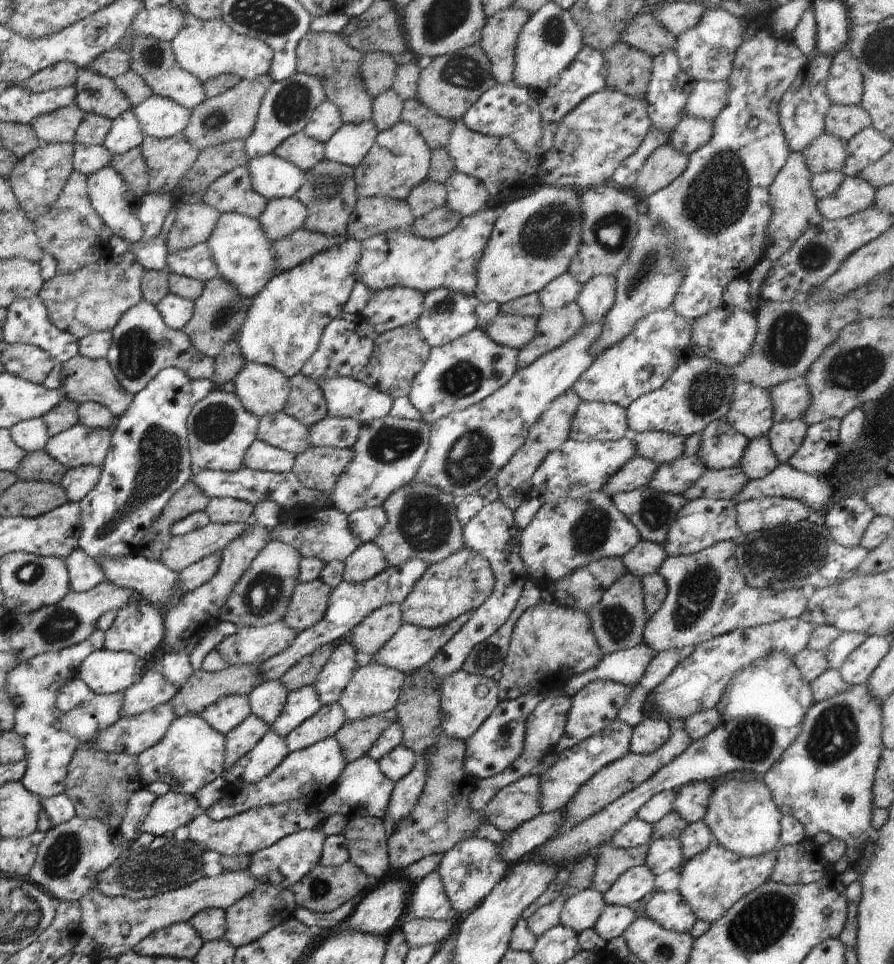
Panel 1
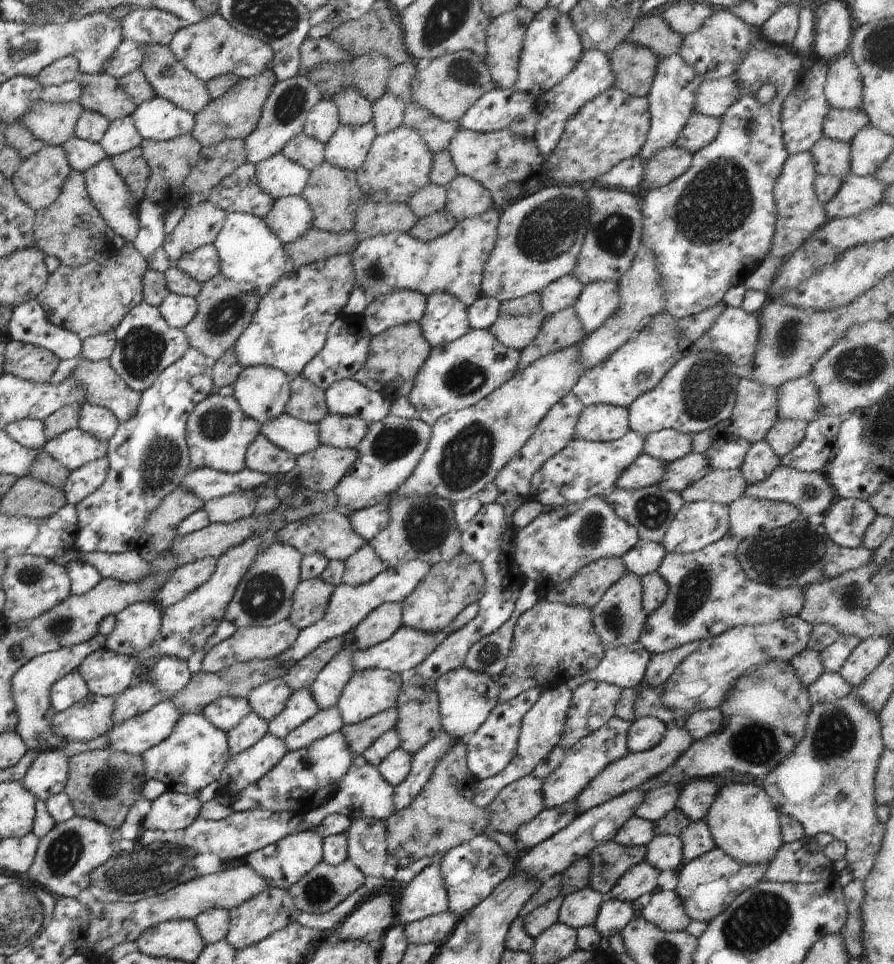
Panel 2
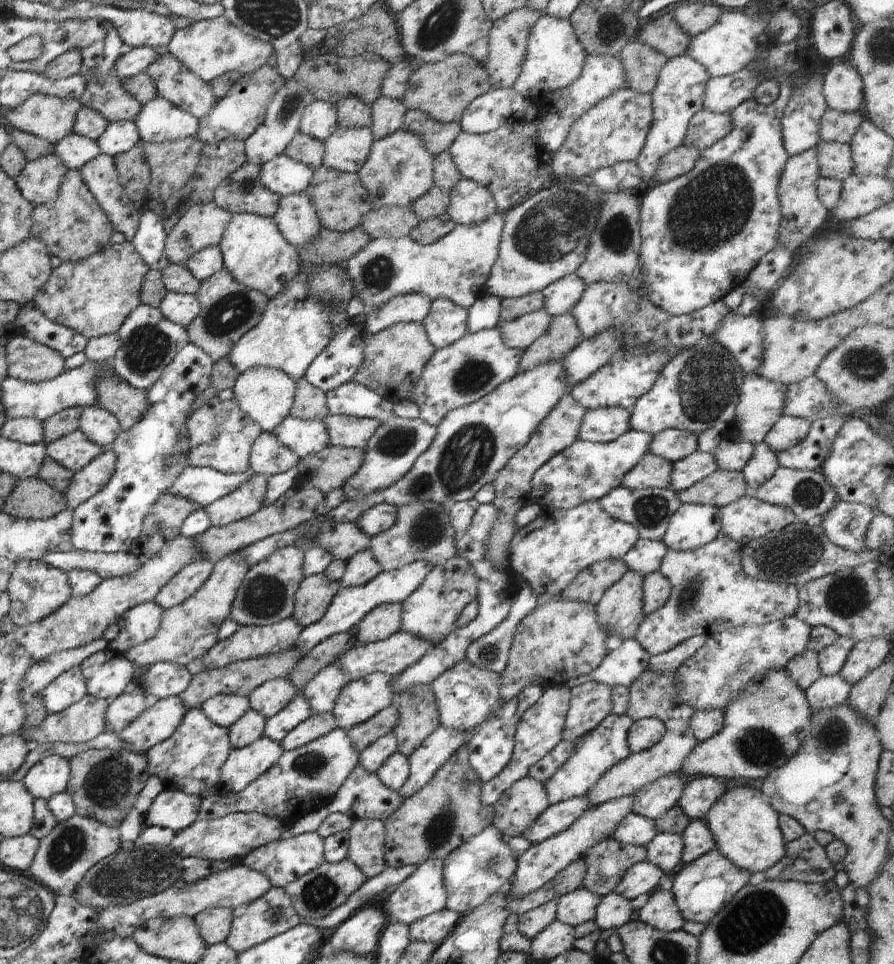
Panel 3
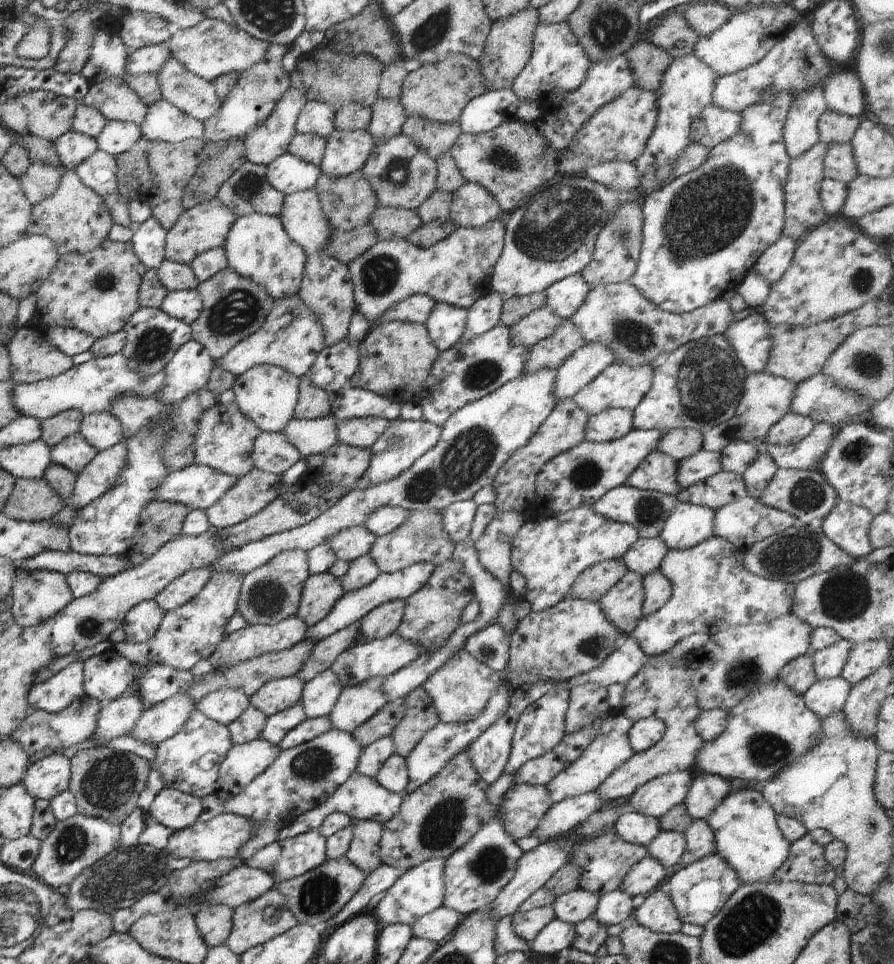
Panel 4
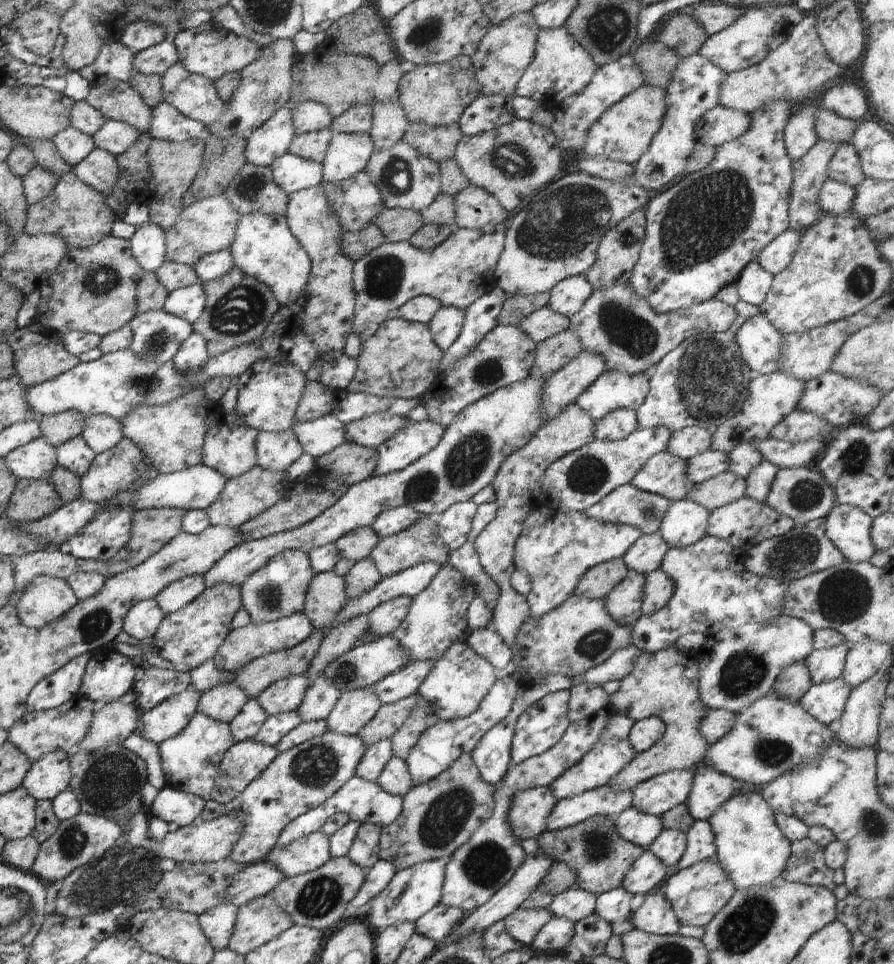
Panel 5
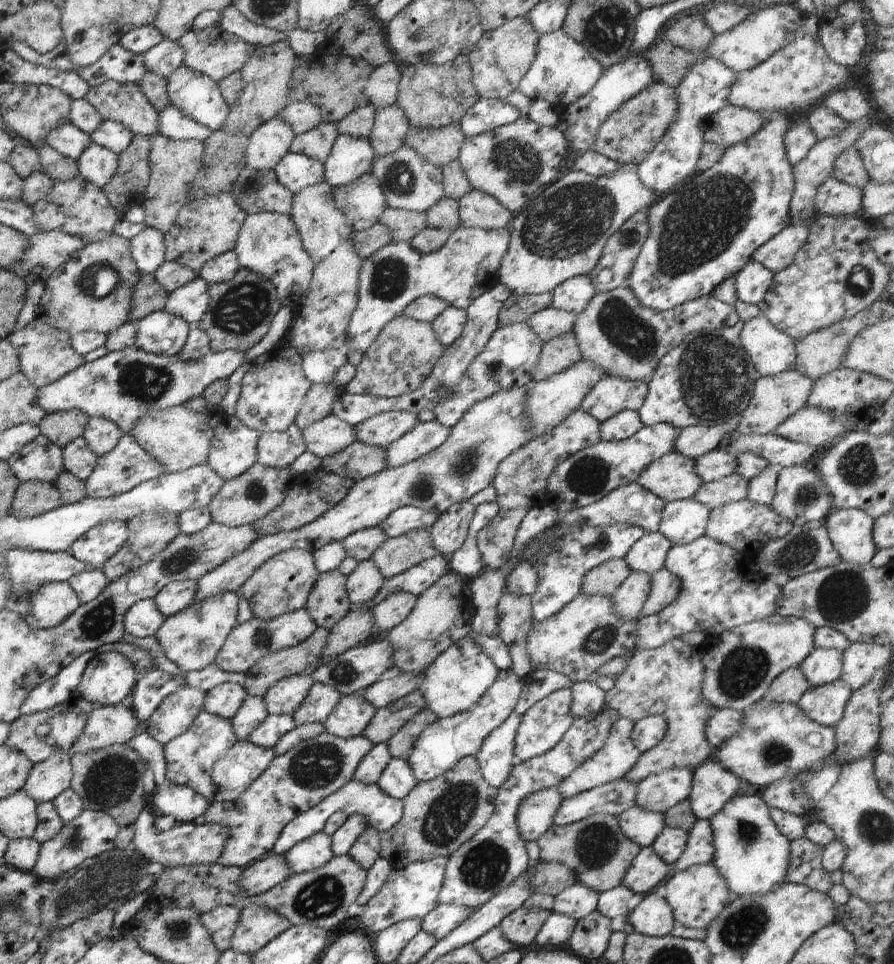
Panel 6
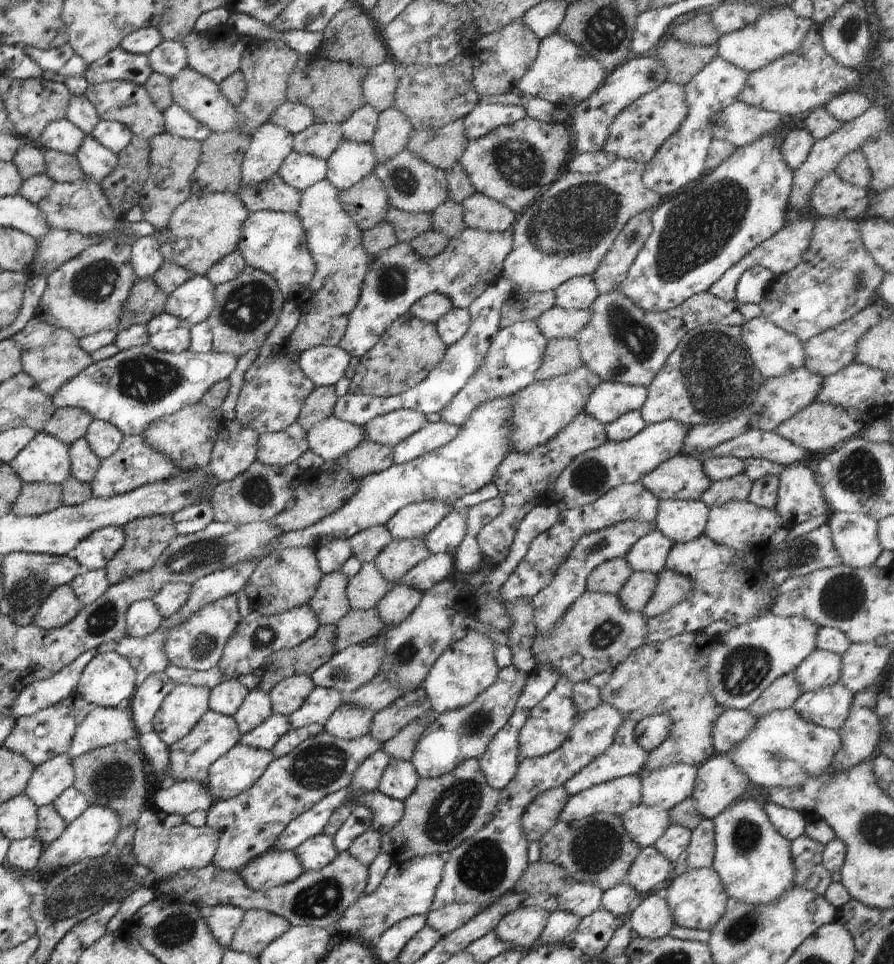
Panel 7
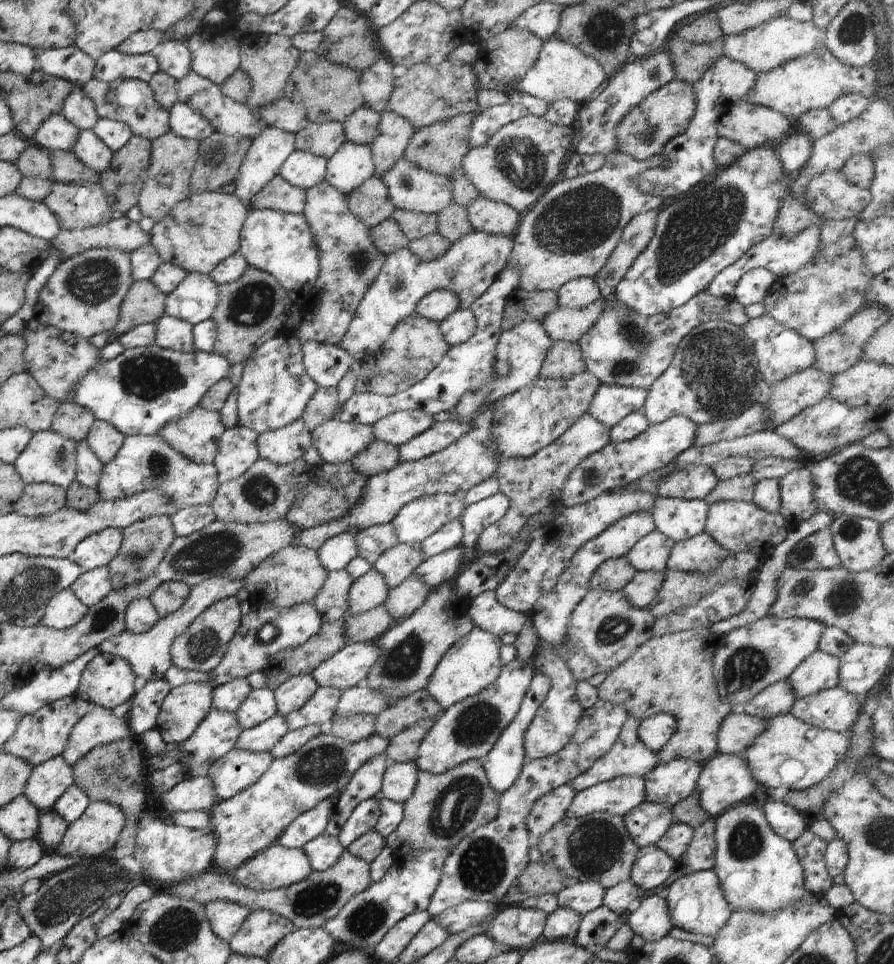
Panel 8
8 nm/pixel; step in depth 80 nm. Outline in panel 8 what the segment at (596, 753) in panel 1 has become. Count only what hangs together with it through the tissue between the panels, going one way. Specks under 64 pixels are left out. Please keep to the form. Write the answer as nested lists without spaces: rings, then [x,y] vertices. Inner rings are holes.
[[[629,717],[629,719],[623,724],[622,730],[619,732],[618,740],[614,743],[614,746],[610,749],[608,754],[601,756],[592,765],[592,768],[586,770],[572,779],[569,784],[576,792],[590,788],[591,786],[597,785],[612,780],[616,777],[621,776],[641,776],[643,777],[649,770],[652,770],[657,766],[657,756],[655,751],[651,751],[637,735],[637,730],[640,719]]]

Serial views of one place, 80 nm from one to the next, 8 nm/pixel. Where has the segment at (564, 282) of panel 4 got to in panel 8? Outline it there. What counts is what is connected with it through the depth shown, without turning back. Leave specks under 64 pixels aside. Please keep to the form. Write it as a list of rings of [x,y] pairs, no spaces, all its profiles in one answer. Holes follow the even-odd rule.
[[[594,276],[570,279],[557,290],[557,295],[559,306],[571,309],[584,308],[602,298]]]

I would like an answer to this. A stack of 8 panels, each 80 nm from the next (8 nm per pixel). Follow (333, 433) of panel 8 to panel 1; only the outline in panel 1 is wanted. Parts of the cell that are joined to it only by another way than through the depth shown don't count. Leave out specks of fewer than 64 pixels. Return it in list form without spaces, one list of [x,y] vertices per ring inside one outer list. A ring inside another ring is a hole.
[[[283,411],[259,419],[257,439],[296,456],[310,448],[310,428]]]

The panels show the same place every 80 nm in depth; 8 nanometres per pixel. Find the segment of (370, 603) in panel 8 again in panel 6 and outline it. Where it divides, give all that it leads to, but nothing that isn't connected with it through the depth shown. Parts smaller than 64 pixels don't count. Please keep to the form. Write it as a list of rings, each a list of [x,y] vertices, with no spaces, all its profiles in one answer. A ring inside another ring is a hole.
[[[372,559],[359,561],[354,572],[346,578],[346,590],[352,605],[367,603],[380,590],[386,579]]]

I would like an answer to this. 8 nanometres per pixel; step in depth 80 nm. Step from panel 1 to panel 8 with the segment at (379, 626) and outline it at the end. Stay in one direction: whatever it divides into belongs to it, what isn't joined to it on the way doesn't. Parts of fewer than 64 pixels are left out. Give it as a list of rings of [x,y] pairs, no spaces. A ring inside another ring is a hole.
[[[410,575],[402,584],[389,589],[387,599],[383,602],[394,622],[408,618],[424,604],[430,587],[416,575]]]

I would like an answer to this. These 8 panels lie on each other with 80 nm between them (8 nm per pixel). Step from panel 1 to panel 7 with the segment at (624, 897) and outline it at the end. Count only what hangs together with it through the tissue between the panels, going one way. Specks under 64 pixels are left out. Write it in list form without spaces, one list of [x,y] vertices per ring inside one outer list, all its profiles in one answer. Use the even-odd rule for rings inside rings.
[[[655,846],[643,847],[627,872],[626,882],[634,887],[638,894],[646,894],[648,890],[654,890],[654,886],[664,883],[672,867],[672,863],[659,850],[656,850]]]

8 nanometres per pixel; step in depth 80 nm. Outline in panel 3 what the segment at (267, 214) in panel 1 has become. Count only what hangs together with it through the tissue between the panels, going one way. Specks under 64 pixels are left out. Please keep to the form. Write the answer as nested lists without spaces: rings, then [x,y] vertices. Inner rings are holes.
[[[305,192],[294,193],[282,197],[280,207],[277,209],[276,214],[274,214],[274,217],[272,217],[271,220],[276,224],[276,227],[282,234],[284,240],[294,247],[297,245],[312,243],[315,237],[319,235],[322,230],[313,203]]]

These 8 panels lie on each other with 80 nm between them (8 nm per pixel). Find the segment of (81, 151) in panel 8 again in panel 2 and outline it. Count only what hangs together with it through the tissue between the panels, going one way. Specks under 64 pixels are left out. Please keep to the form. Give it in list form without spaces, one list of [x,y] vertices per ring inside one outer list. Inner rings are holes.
[[[106,156],[102,162],[94,164],[83,174],[92,203],[98,208],[98,212],[104,218],[106,224],[112,228],[115,235],[120,236],[126,243],[133,243],[134,238],[138,236],[138,230],[140,230],[138,219],[140,203],[128,192],[126,184],[114,169],[111,158]]]

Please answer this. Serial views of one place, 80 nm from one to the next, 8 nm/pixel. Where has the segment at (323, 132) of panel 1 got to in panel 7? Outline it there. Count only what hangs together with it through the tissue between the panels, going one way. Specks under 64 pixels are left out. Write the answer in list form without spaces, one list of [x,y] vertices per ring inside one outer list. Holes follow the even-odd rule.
[[[287,100],[270,115],[269,121],[295,135],[314,123],[315,116],[309,106]]]

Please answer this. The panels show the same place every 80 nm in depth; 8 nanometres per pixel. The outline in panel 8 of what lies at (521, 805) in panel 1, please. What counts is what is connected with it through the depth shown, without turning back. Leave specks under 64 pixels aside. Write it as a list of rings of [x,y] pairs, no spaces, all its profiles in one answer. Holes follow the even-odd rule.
[[[569,783],[547,792],[538,799],[525,818],[530,838],[535,841],[547,833],[557,822],[565,817],[569,804],[572,804],[576,791]]]

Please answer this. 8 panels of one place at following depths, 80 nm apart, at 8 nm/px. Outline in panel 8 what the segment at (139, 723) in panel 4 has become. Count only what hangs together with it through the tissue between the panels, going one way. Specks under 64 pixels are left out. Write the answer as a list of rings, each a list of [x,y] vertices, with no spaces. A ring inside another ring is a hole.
[[[184,683],[182,686],[174,687],[168,696],[162,701],[160,712],[157,716],[156,729],[161,732],[164,742],[170,746],[178,746],[196,730],[201,720],[213,708],[212,693],[214,686],[209,683]]]

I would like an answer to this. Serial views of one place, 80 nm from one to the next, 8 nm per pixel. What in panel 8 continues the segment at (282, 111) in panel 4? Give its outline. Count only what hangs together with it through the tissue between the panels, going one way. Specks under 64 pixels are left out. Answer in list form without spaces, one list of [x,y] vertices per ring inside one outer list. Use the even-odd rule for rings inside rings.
[[[263,126],[263,129],[260,131],[258,136],[255,136],[251,139],[250,148],[247,150],[246,156],[242,159],[241,167],[239,170],[239,179],[236,183],[236,188],[234,194],[247,206],[248,210],[251,210],[251,201],[252,196],[257,192],[260,192],[260,189],[268,184],[276,175],[279,174],[280,167],[285,163],[285,160],[295,151],[295,134],[286,132],[285,130],[279,129],[278,127],[273,126]]]

